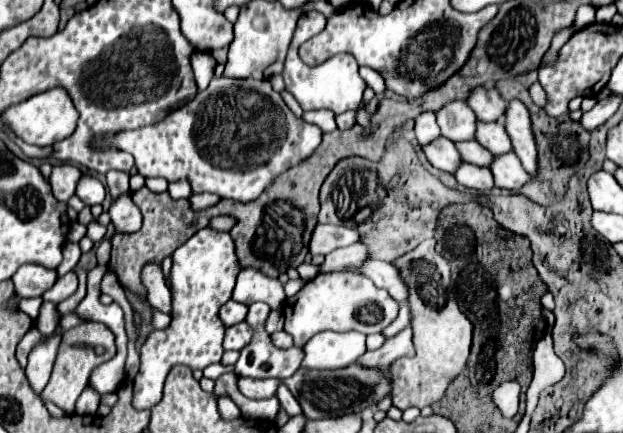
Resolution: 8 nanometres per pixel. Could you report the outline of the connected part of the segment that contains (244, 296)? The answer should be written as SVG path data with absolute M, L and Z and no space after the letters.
M240 269L232 299L244 305L264 301L270 305L270 309L282 309L286 295L278 279L268 277L256 269Z

